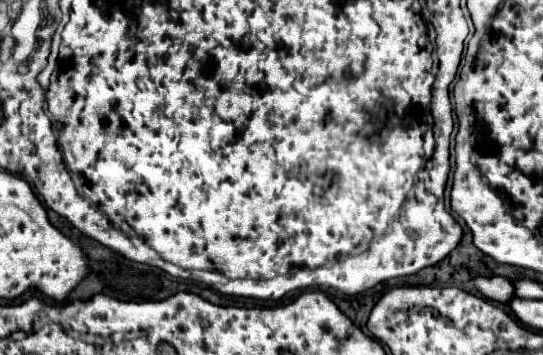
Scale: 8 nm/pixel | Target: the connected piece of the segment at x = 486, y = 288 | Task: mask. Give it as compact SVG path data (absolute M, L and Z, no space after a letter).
M474 277L474 285L490 301L506 303L514 297L512 281L506 277Z

